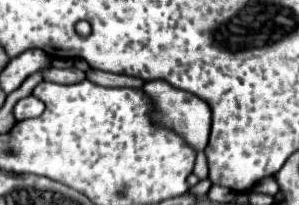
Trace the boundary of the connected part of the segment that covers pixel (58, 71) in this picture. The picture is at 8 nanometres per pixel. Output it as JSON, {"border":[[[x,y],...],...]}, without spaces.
{"border":[[[47,68],[43,70],[43,80],[49,82],[57,82],[57,84],[75,84],[85,80],[85,72],[77,70],[77,68]]]}

